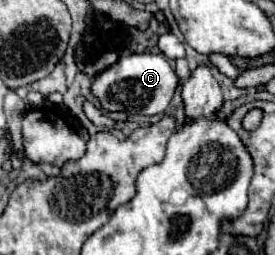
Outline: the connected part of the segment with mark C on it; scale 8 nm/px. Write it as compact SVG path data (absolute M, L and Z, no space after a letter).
M131 54L119 58L111 68L105 72L97 74L93 78L93 94L99 98L101 106L109 112L131 112L131 114L143 114L143 116L153 116L165 112L169 106L175 88L179 86L179 76L167 62L163 54Z

